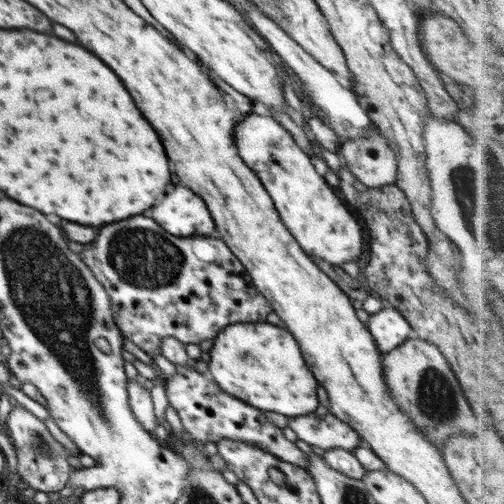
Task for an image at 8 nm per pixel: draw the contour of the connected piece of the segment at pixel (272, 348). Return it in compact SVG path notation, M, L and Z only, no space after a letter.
M267 321L228 325L215 336L209 354L208 373L216 385L246 404L284 416L302 416L318 408L318 382L308 370L294 336L278 325Z

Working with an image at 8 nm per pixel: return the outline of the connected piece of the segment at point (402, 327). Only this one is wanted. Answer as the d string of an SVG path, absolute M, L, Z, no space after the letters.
M382 309L370 315L367 327L383 355L400 346L414 333L408 321L396 309Z

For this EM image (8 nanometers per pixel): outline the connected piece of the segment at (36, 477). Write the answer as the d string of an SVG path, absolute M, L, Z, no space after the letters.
M22 405L12 406L7 417L7 430L16 452L17 469L13 468L17 478L21 478L28 487L43 493L58 492L67 486L74 468L68 463L70 452L54 439L44 421L38 419Z

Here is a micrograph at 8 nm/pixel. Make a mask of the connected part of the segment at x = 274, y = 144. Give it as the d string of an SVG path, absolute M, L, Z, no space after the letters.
M261 109L245 115L244 120L235 124L235 145L240 152L240 158L248 164L248 168L252 168L256 176L260 176L264 188L274 200L284 226L311 259L324 260L332 266L358 261L365 242L358 219L346 202L340 200L332 187L326 183L324 177L316 173L308 154L297 145L294 137L278 121Z

